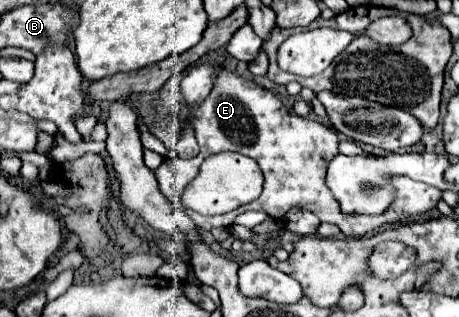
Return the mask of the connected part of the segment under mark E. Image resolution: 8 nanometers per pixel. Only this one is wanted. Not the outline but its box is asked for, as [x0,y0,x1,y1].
[154,70,442,238]

